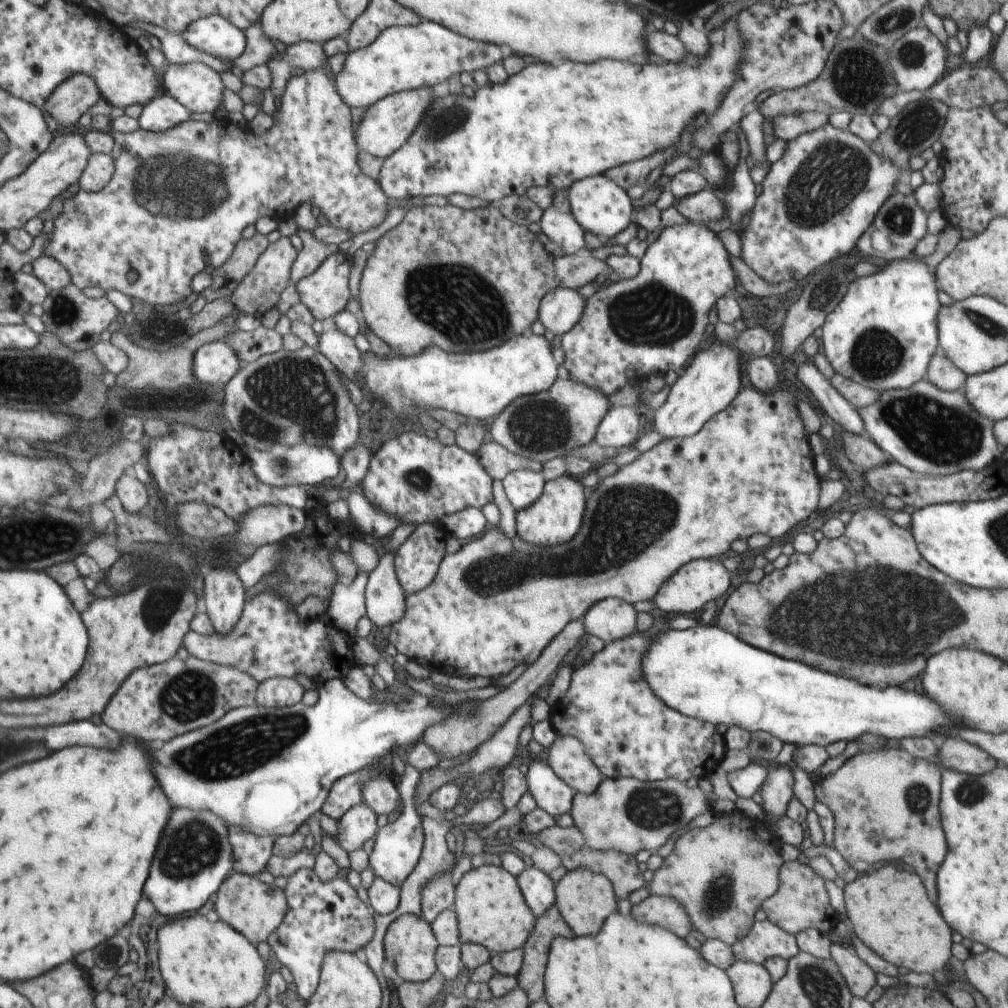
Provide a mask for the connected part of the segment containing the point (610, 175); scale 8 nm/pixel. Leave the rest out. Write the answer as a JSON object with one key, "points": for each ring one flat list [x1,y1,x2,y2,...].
{"points":[[675,143,674,147,664,149,660,153,653,154,651,157,608,169,602,174,627,192,631,187,645,185,646,178,652,172,652,169,663,164,666,160,669,161,676,147,677,143]]}

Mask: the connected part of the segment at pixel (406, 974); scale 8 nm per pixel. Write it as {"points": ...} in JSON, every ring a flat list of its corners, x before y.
{"points":[[416,915,399,916,383,938,385,958,394,963,398,976,409,983,424,982,438,974,435,963,438,945,431,925]]}

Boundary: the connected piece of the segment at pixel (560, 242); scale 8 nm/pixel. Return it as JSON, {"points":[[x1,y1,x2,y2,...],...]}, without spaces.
{"points":[[553,206,543,212,540,230,551,246,560,246,566,255,573,255,585,248,584,233,572,212,556,210]]}

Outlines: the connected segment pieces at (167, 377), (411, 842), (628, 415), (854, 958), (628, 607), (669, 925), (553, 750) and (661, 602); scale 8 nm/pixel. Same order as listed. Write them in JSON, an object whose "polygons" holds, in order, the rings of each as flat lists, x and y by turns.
{"polygons":[[[233,324,214,325,212,328,202,329,195,335,192,335,188,340,181,342,178,346,172,346,168,350,152,350,149,348,142,348,134,344,128,338,125,332,117,331,111,334,110,342,119,349,122,349,129,358,128,366,119,374,116,375,117,386,122,386,126,389,143,389,145,386,155,388,180,388,193,385,197,378,193,371,193,360,195,352,202,346,214,341,222,341,224,338,236,331]],[[408,762,405,763,404,774,396,787,402,800,403,813,394,822,387,823,377,830,374,848,369,855,369,866,372,867,375,876,393,885,400,886,406,880,406,877,414,870,423,851,425,836,421,816,416,811,414,801,420,778,421,772]],[[612,407,597,428,595,441,603,447,624,450,643,432,638,410,633,407]],[[831,943,831,959,844,977,852,996,864,999,869,990,876,985,876,973,871,965,866,964,850,948,841,947,838,943]],[[608,597,598,602,584,614,584,628,588,634,602,638,605,644,614,642,637,632,637,612,634,606,622,599]],[[649,896,635,904,630,914,641,923,658,925,682,939,686,938,693,929,687,911,672,897]],[[557,737,547,751,548,764,575,795,592,794,604,780,602,771,576,738]],[[694,559,681,566,666,582,661,584,657,595,652,600,656,607,664,612,698,612,708,602,724,596,730,588,731,573,720,562,720,559]]]}

